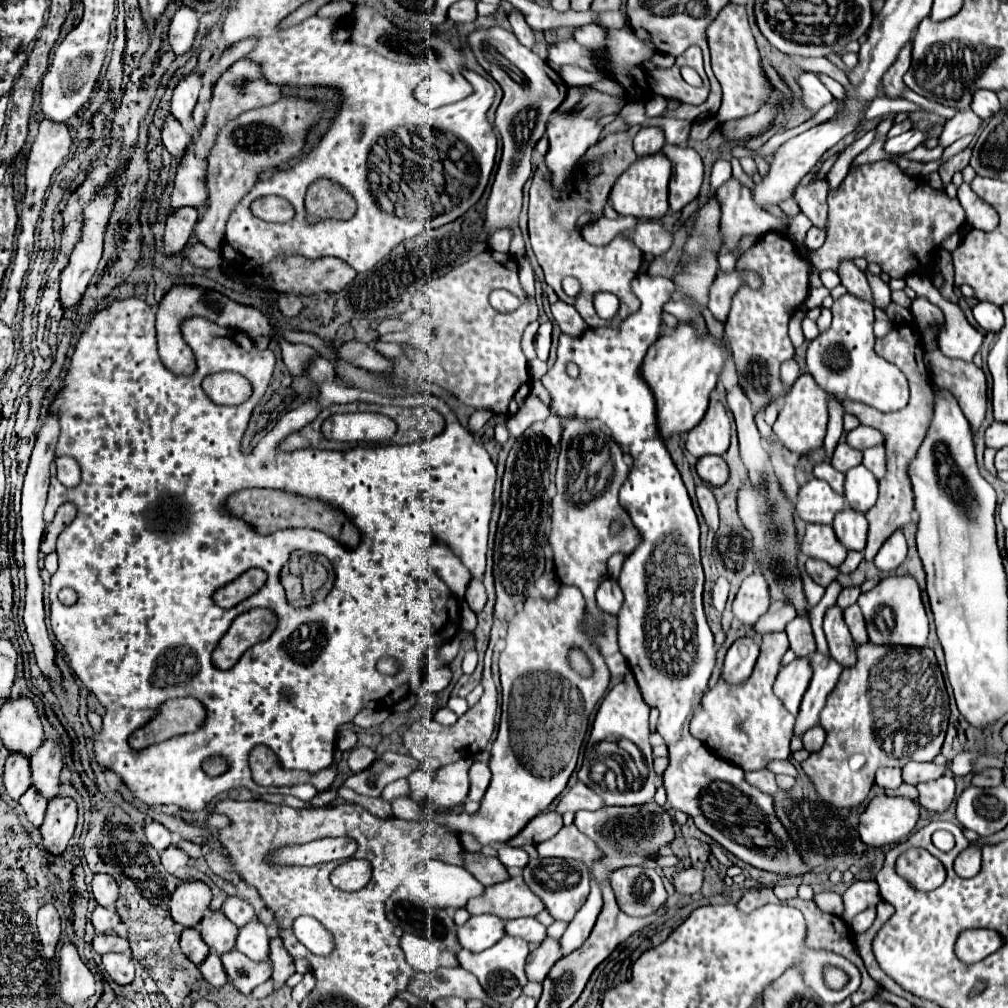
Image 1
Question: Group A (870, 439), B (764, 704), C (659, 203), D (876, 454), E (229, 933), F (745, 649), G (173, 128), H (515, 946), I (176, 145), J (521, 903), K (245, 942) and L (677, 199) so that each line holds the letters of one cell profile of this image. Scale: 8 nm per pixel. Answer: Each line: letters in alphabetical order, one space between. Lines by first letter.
A
B
C
D
E
F
G I
H
J
K
L

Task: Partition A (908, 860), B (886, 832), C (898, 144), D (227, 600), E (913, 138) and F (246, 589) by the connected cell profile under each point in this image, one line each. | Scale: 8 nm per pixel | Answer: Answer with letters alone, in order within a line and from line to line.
A
B
C E
D F

